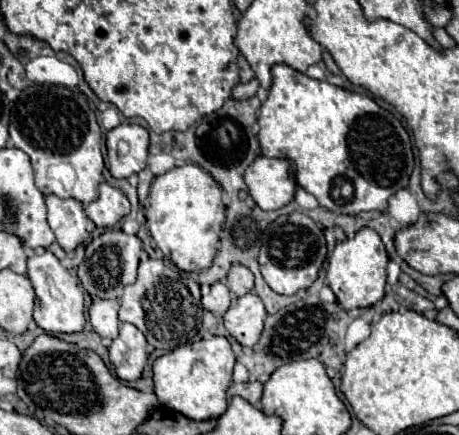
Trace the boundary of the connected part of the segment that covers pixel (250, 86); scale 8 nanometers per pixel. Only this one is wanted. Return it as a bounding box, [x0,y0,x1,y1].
[234,78,260,100]

